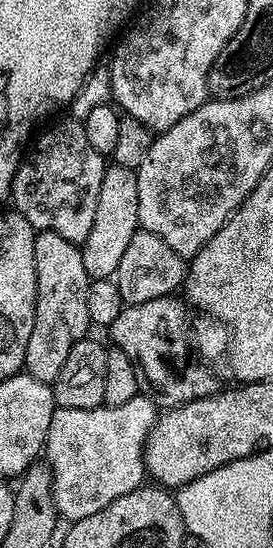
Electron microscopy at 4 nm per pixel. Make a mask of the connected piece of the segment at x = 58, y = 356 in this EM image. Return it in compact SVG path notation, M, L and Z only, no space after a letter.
M39 230L34 236L36 248L36 316L32 324L32 336L28 336L28 352L26 353L25 373L36 380L53 384L56 376L60 376L60 368L64 368L64 360L68 360L68 352L81 338L87 337L91 329L88 316L88 288L92 279L84 272L84 256L82 247L72 240L64 240L64 236L56 236L56 232Z

